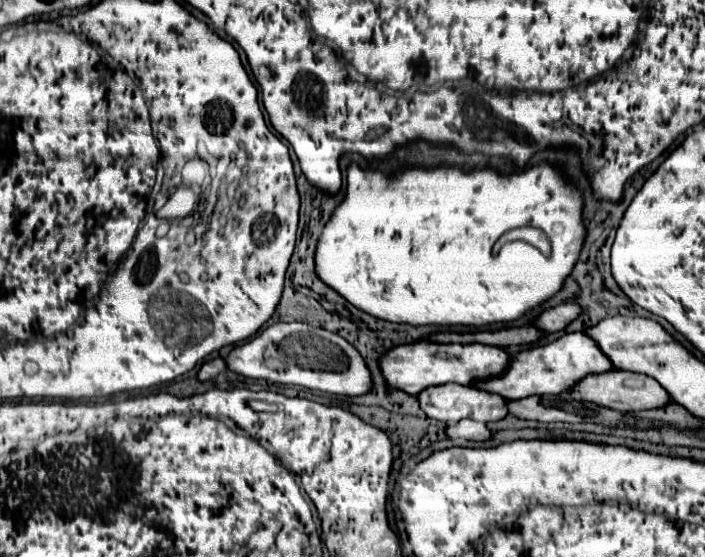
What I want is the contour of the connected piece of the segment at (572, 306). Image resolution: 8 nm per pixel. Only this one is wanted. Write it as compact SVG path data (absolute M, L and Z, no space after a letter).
M561 303L553 309L547 309L541 313L541 317L535 321L535 325L547 333L565 329L573 319L577 319L583 313L583 309L577 303Z

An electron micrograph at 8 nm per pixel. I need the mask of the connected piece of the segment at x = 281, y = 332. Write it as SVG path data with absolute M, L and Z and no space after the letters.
M275 323L227 357L227 367L251 379L283 385L301 385L335 395L359 397L373 389L373 377L361 353L341 335L309 323Z

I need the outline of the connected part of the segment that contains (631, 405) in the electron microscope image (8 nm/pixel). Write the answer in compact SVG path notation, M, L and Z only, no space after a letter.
M611 371L611 375L589 375L587 379L583 379L583 383L579 383L579 387L575 387L573 393L579 393L581 399L587 399L595 405L601 407L609 407L615 411L647 411L647 409L661 409L667 407L673 399L671 395L651 377L643 375L643 373L633 373L633 371Z

